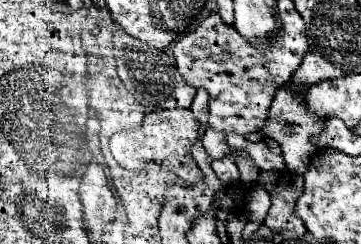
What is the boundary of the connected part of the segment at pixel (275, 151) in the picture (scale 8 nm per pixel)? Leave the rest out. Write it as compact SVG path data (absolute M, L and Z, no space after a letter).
M264 138L260 142L248 142L242 146L250 158L256 162L256 166L260 170L278 170L282 172L286 168L284 164L284 158L282 158L282 150L280 150L280 144L276 144L276 140L270 140L270 138Z

